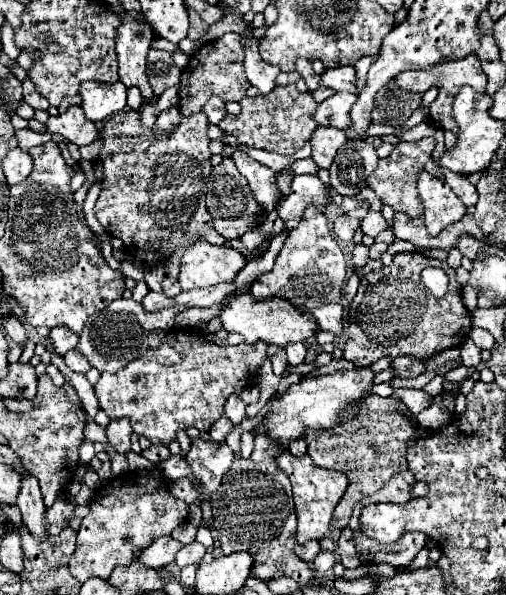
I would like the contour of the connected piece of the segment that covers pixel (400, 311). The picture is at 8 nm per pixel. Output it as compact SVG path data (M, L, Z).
M403 252L393 256L389 268L379 268L357 288L349 310L349 326L345 336L345 360L363 368L377 362L383 356L413 356L427 360L441 350L461 346L471 332L471 312L465 310L461 300L461 286L455 280L455 270L441 260L435 260L437 268L443 268L449 276L448 291L439 300L425 286L421 286L421 270L433 262L421 252Z

